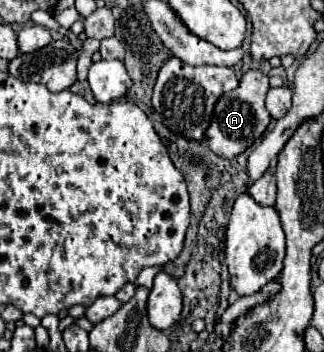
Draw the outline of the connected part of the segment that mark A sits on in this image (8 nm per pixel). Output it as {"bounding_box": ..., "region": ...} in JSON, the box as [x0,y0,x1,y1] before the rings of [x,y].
{"bounding_box":[205,71,271,159],"region":[[[247,71],[239,79],[237,89],[227,91],[219,97],[219,101],[215,103],[209,127],[205,131],[205,139],[211,151],[215,151],[219,157],[233,159],[239,153],[243,153],[247,147],[251,147],[253,141],[263,135],[263,131],[267,129],[271,121],[271,115],[265,109],[267,91],[269,91],[269,77],[261,71]]]}

